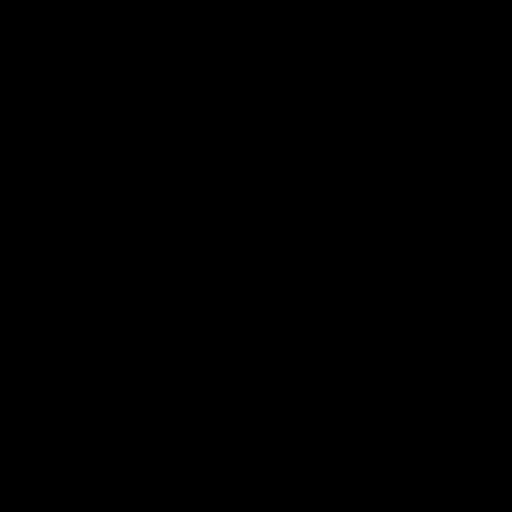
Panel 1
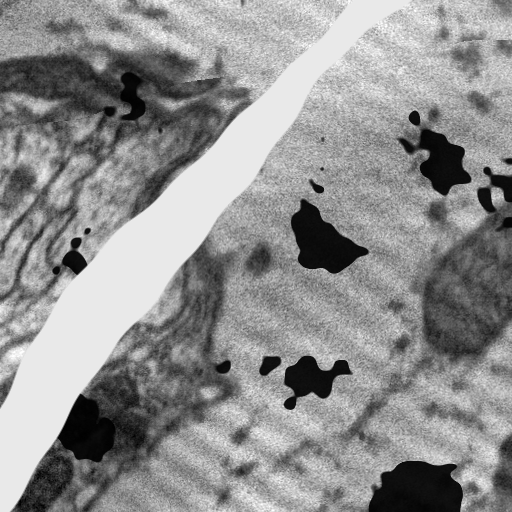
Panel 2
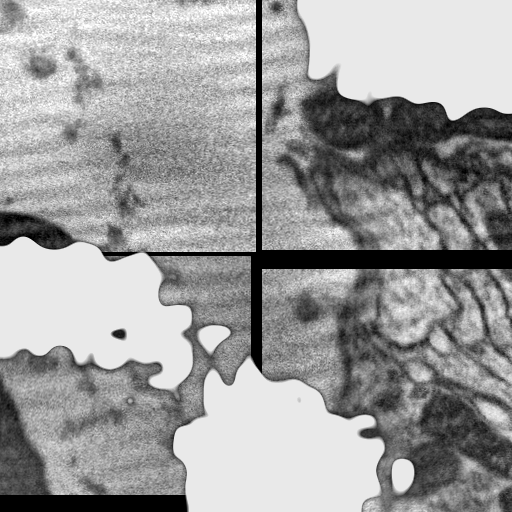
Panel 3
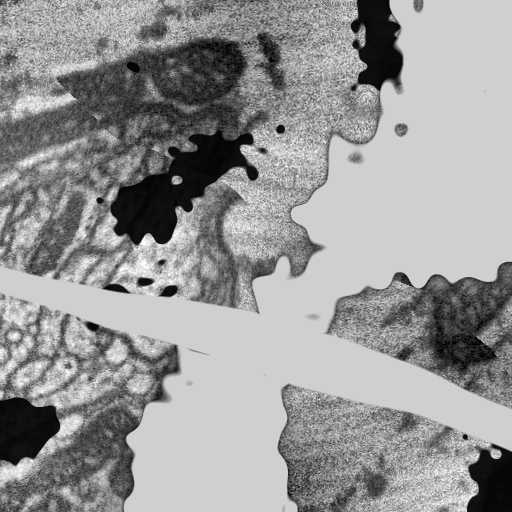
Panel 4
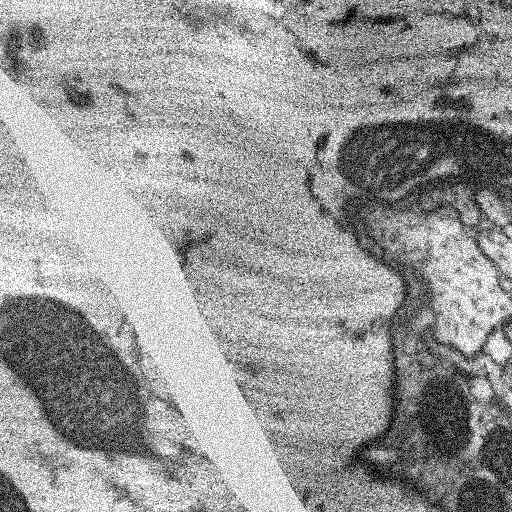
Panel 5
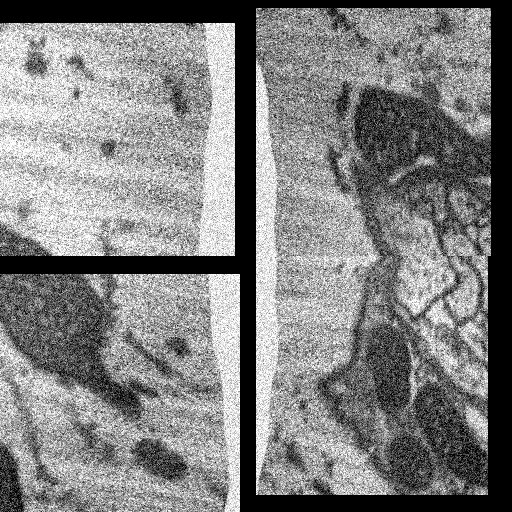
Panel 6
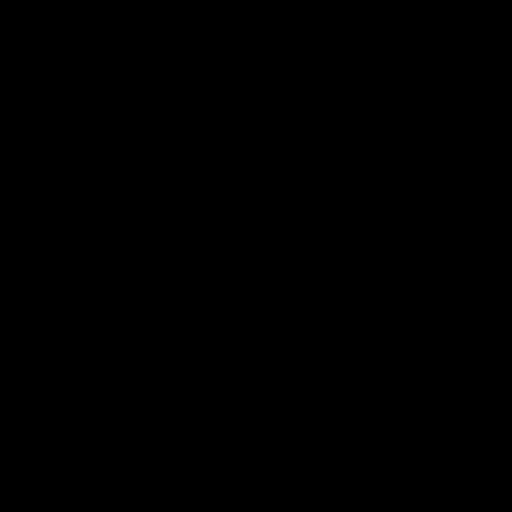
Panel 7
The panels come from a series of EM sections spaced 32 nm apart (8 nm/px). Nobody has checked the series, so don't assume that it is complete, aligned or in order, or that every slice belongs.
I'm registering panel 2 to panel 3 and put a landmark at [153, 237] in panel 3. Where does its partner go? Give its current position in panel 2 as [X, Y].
[398, 207]

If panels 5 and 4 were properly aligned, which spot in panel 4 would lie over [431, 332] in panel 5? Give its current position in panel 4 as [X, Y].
[204, 283]

